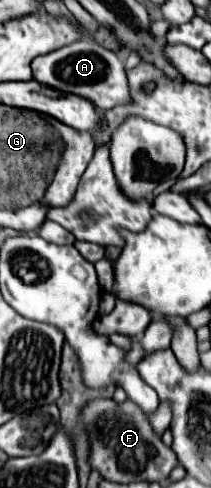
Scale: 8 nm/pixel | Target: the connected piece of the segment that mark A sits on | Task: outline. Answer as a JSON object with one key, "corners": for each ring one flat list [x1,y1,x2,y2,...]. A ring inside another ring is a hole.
{"corners":[[77,40,59,50,43,54,31,62,31,68,33,68,33,78,37,82,43,82,57,90,65,90,69,94,91,98,103,112,113,106,133,102,127,76,125,76,125,68,123,68,123,60,119,58,117,52,93,40]]}

